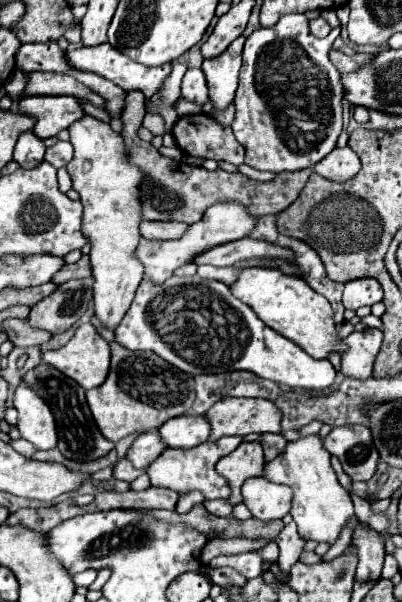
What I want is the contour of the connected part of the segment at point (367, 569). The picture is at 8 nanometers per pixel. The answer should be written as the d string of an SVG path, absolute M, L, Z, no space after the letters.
M362 524L356 526L352 542L358 546L358 570L356 570L356 582L378 582L382 574L382 564L384 564L384 542L378 532L372 528L364 528Z

